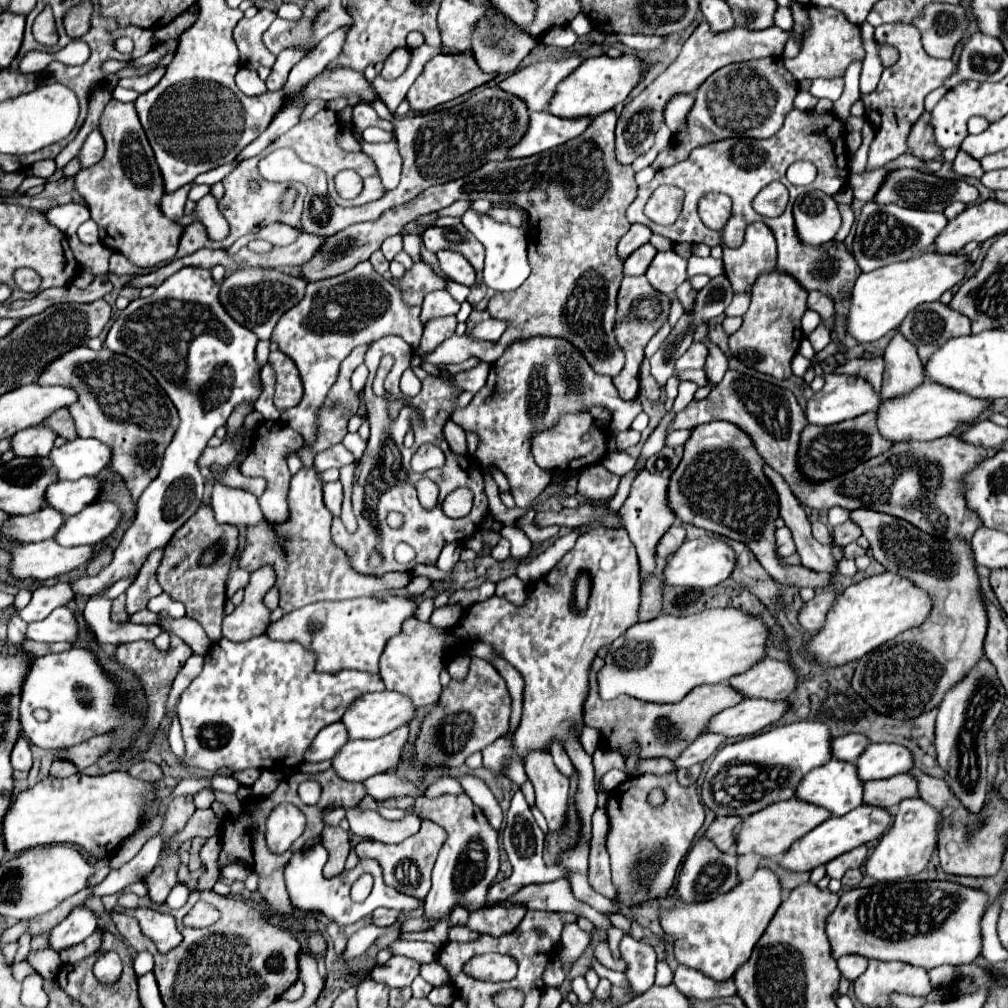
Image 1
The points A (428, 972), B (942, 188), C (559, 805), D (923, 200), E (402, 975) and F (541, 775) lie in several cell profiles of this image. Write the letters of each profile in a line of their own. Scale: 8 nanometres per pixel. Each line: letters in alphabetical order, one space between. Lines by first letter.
A
B D
C F
E

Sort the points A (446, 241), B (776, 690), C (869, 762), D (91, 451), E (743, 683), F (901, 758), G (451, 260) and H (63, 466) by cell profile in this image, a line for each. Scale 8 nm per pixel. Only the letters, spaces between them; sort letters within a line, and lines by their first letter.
A
B E
C F
D H
G

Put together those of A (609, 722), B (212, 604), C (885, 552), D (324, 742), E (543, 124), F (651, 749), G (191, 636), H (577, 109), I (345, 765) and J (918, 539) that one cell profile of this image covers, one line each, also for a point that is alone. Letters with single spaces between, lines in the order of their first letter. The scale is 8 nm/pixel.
A F
B
C J
D
E
G
H
I

